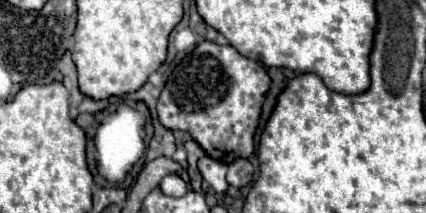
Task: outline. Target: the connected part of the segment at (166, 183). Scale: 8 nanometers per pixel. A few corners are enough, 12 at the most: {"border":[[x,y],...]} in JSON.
{"border":[[178,174],[162,178],[160,188],[168,196],[184,196],[186,182]]}

